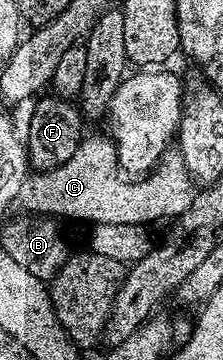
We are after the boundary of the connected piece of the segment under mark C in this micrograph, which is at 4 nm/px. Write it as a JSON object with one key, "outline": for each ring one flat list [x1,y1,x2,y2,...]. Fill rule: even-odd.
{"outline":[[85,137,66,163,56,169,29,173,16,197,17,207,36,216,66,216,91,225,147,225,162,218,174,220,186,212,192,197,192,189,188,185,178,184,174,176,160,176,156,180,156,190,136,190,134,185,120,180,115,145,107,137,104,138]]}

